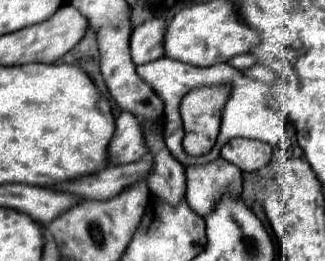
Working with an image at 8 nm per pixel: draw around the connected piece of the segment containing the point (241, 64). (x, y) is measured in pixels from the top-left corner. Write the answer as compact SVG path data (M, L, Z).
M247 53L247 55L237 55L237 57L233 57L233 59L229 61L229 65L237 67L237 69L247 69L247 67L257 65L257 63L259 63L259 61L257 61L255 57L251 57L249 53Z

